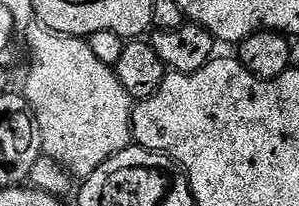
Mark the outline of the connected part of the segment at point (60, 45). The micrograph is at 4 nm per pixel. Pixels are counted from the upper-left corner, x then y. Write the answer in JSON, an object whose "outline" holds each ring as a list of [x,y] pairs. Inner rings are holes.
{"outline":[[[40,23],[29,29],[29,49],[33,52],[33,66],[25,81],[23,96],[37,122],[43,153],[57,160],[74,178],[84,179],[93,174],[107,159],[128,149],[133,141],[133,105],[116,72],[91,51],[88,40],[54,33]]]}

